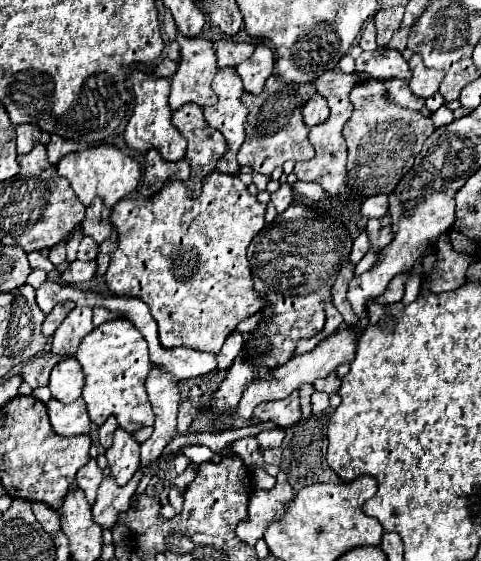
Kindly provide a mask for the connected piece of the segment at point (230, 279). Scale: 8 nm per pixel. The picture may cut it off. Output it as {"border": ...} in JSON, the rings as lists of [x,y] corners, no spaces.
{"border":[[[217,170],[211,172],[211,176],[205,178],[201,196],[195,198],[195,200],[185,194],[185,184],[181,180],[169,180],[169,184],[165,184],[165,188],[161,188],[161,192],[157,192],[157,196],[139,198],[139,200],[137,198],[125,198],[125,200],[117,202],[113,206],[113,212],[111,212],[111,222],[113,222],[115,230],[117,230],[119,246],[117,246],[117,250],[111,256],[109,268],[105,272],[105,282],[107,282],[107,286],[109,286],[109,290],[113,294],[117,294],[117,296],[137,296],[137,298],[141,298],[149,306],[153,318],[159,324],[161,346],[165,346],[165,348],[185,346],[185,348],[193,348],[193,350],[217,354],[221,350],[225,338],[235,330],[237,322],[241,322],[247,316],[257,314],[263,308],[265,302],[253,292],[253,280],[251,280],[251,270],[249,270],[249,262],[247,262],[247,246],[249,246],[251,238],[265,226],[265,206],[259,204],[255,200],[255,196],[251,196],[247,192],[247,186],[239,180],[239,176],[235,176],[235,174],[223,174],[223,172],[217,172]]]}

